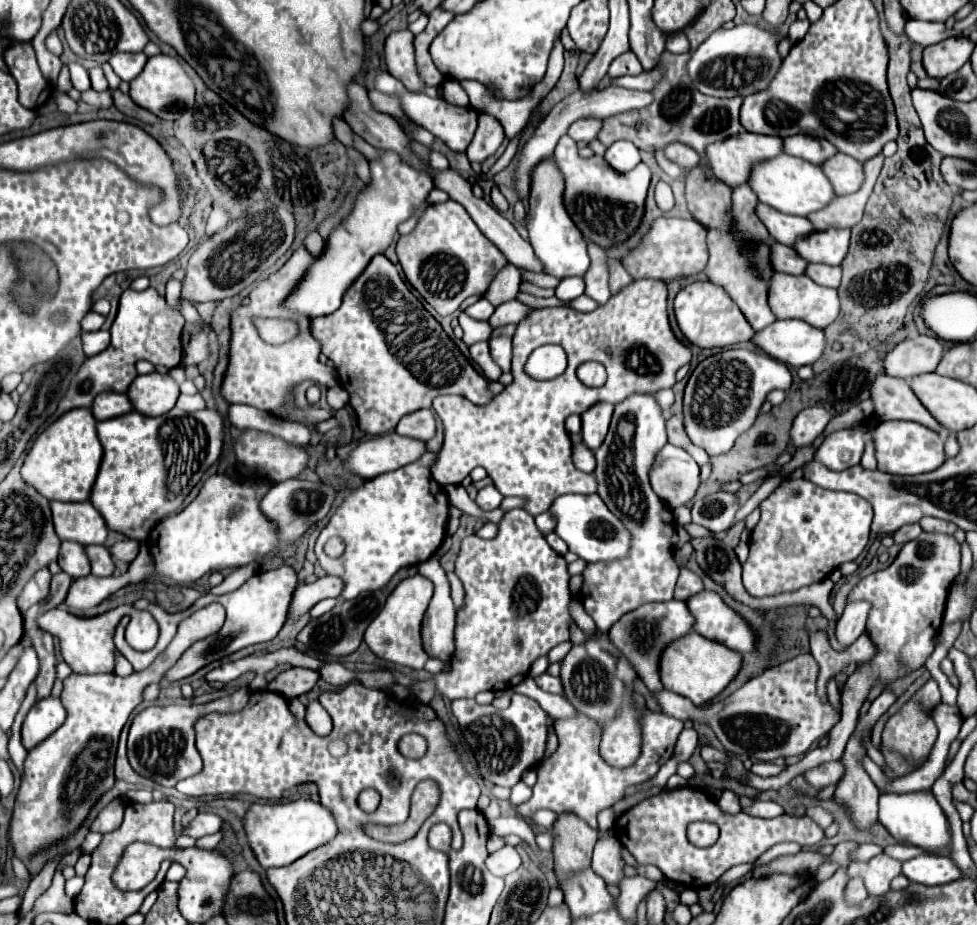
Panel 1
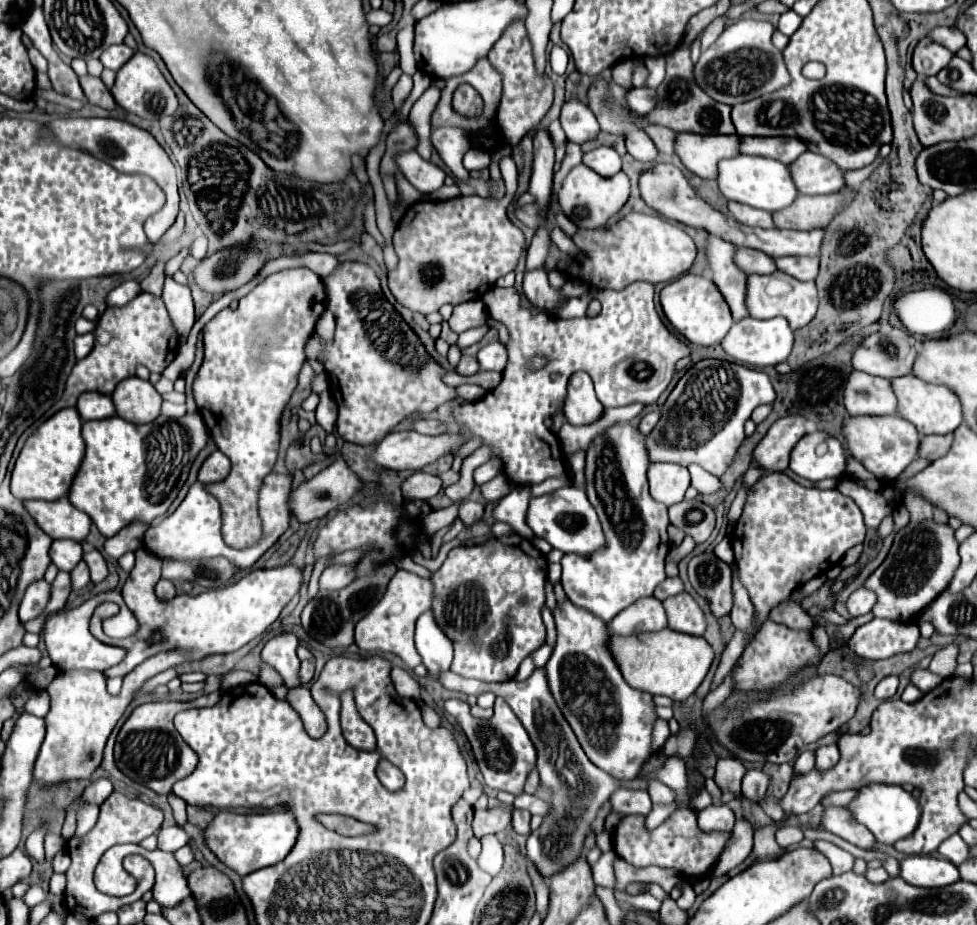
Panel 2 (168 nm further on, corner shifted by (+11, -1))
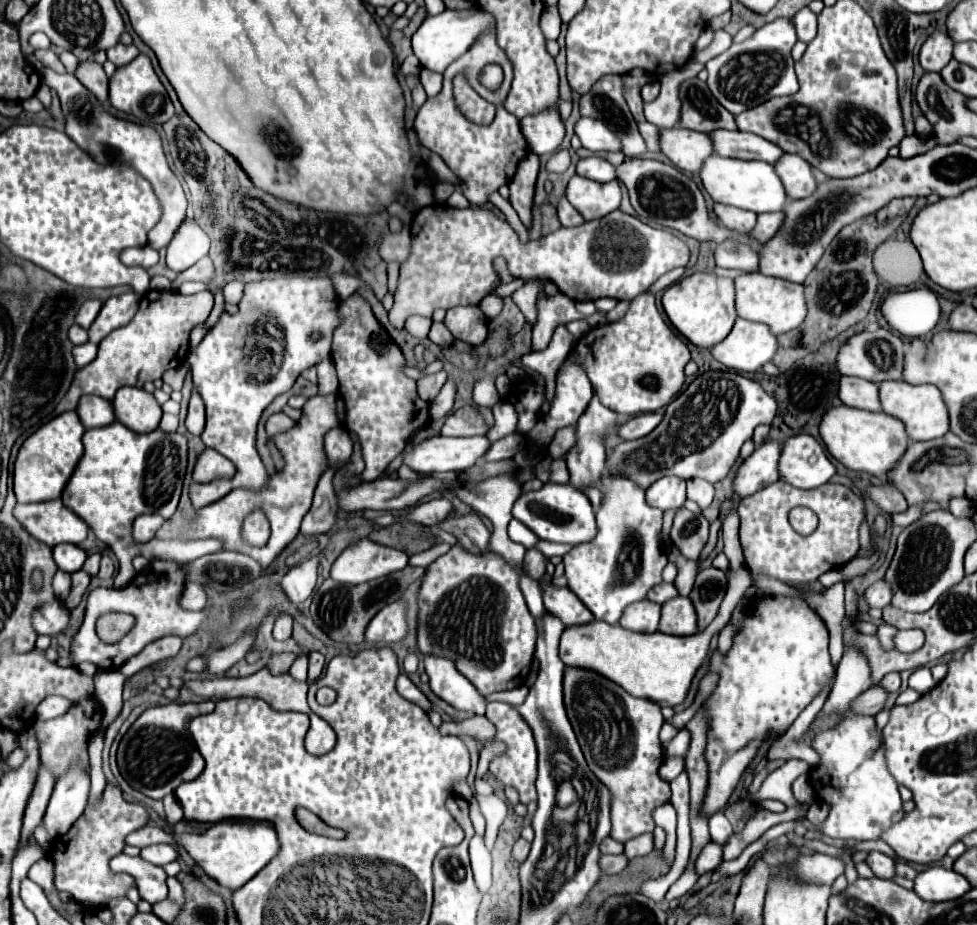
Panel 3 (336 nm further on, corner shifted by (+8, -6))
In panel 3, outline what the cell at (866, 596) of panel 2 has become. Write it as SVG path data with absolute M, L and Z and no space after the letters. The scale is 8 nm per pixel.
M878 580L864 592L864 602L868 608L886 608L890 604L892 590L888 590L888 584L884 580Z

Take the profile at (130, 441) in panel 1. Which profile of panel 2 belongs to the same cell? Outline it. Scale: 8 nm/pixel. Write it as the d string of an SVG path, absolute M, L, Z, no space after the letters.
M199 413L179 419L159 415L155 423L147 425L133 425L117 415L89 423L81 429L87 445L85 457L67 497L71 505L91 517L105 537L117 535L131 521L151 523L155 517L165 515L187 481L193 459L209 439L209 431Z

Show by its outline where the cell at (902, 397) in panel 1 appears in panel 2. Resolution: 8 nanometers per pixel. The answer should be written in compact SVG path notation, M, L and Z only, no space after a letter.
M853 371L845 383L845 409L853 415L893 415L897 399L889 379Z

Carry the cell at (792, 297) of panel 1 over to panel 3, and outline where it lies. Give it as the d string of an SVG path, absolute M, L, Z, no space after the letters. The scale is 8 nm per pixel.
M758 272L742 274L734 282L736 282L736 312L740 318L752 320L752 322L762 322L762 324L770 326L770 330L776 334L790 332L804 322L804 318L808 314L808 306L806 306L802 284L792 284L788 280L764 276Z

